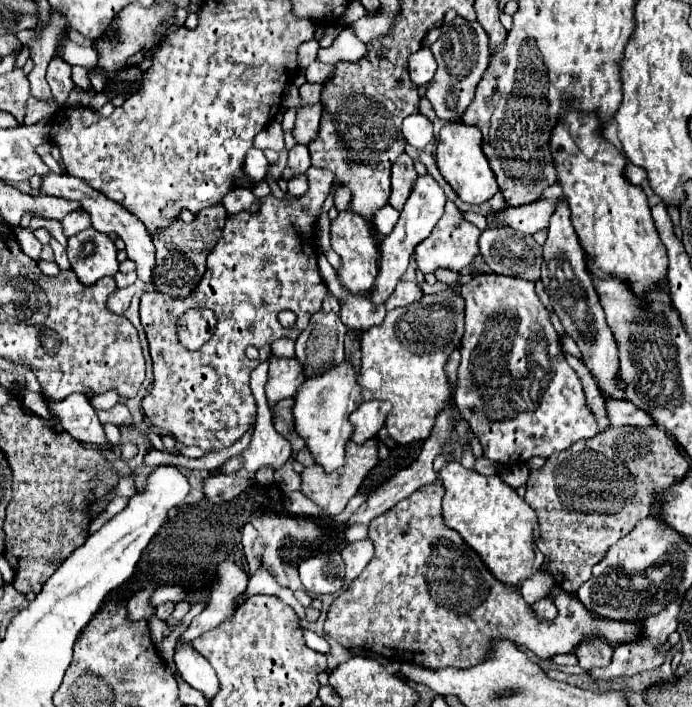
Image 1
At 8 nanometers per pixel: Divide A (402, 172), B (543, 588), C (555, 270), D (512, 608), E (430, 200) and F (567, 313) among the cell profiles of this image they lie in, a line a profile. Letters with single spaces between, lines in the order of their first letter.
A
B
C F
D
E

